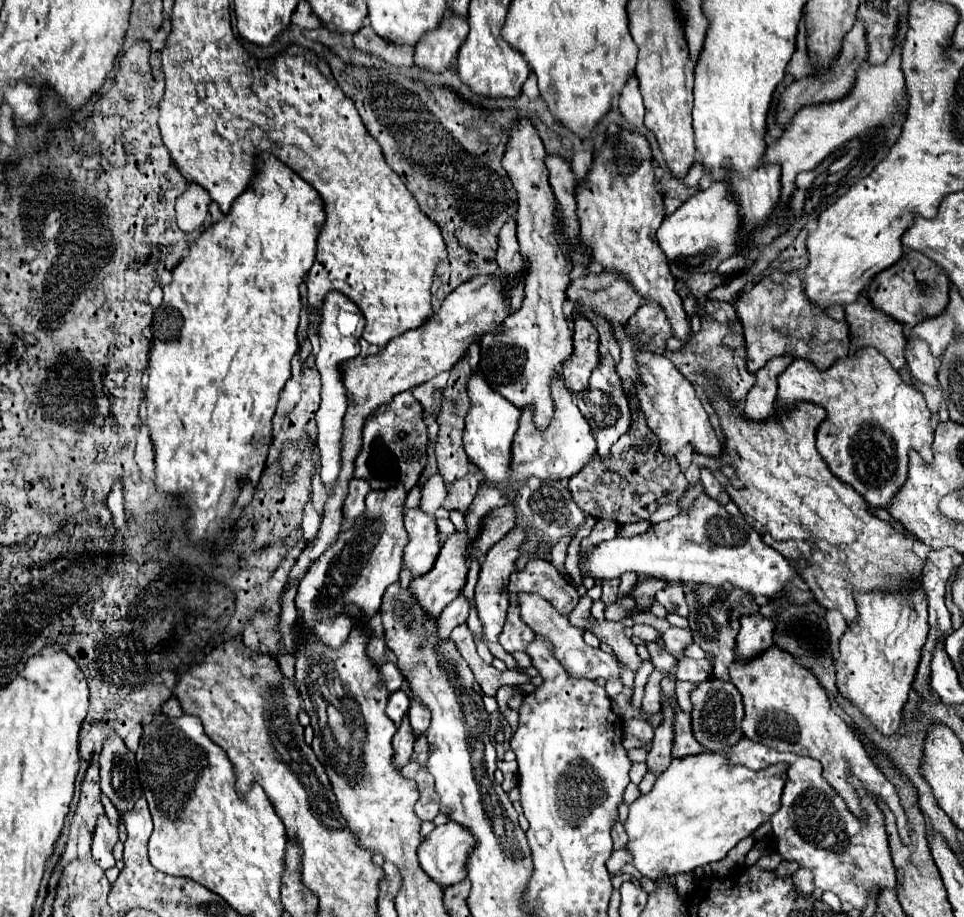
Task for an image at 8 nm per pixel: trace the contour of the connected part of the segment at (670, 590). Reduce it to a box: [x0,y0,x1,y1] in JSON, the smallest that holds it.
[656,583,688,617]

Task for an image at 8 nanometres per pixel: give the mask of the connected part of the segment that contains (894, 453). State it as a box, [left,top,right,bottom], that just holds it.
[778,347,932,507]

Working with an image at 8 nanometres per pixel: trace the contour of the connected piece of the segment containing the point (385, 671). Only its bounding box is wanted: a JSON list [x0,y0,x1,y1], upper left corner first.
[380,663,404,693]

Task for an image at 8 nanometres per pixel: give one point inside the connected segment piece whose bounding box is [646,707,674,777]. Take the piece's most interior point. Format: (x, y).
(659, 757)

